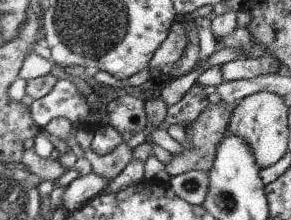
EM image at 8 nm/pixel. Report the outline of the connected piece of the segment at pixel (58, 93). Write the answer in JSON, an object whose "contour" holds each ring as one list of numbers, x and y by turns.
{"contour":[[58,80,54,87,40,99,34,100,29,105,29,113,32,121,40,128,44,127,51,119,64,118,72,125,86,126,91,120,91,109,95,100,93,97,85,97,78,91,76,85,70,80]]}

